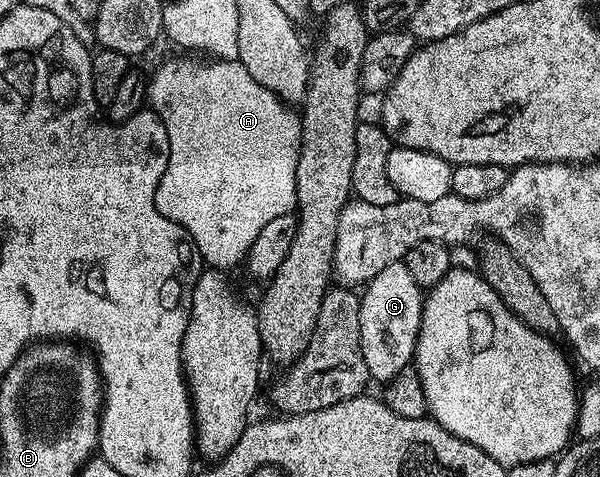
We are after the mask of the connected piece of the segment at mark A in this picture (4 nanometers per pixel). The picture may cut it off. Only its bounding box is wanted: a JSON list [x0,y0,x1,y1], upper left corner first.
[148,59,302,273]

